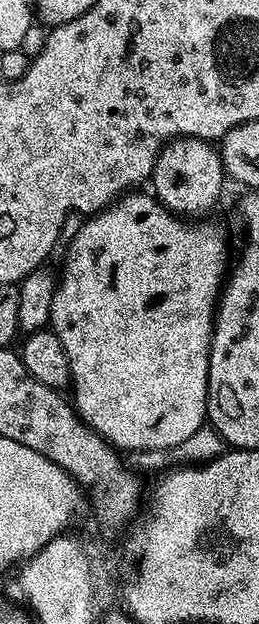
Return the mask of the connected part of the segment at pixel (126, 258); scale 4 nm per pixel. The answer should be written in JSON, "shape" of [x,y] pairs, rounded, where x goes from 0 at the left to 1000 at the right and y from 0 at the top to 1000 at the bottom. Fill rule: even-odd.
{"shape":[[[502,306],[479,316],[456,316],[417,335],[394,335],[386,341],[347,346],[317,359],[305,377],[290,377],[290,383],[247,404],[251,426],[228,431],[212,479],[197,486],[197,514],[208,522],[251,521],[243,545],[266,577],[274,625],[282,623],[274,647],[301,668],[440,720],[498,720],[502,728],[656,720],[707,710],[707,704],[737,704],[737,697],[780,688],[799,675],[792,654],[807,638],[807,558],[822,542],[822,516],[838,506],[838,486],[892,425],[892,405],[884,412],[884,393],[869,388],[865,370],[846,362],[819,361],[807,351],[734,357],[687,348],[680,341],[641,335],[587,308]]]}

